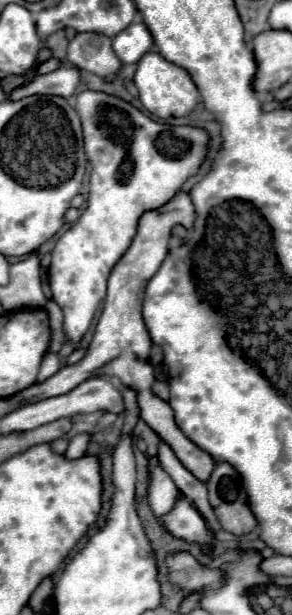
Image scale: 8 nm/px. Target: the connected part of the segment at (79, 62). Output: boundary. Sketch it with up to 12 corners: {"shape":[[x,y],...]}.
{"shape":[[94,32],[76,34],[66,60],[108,80],[120,60],[110,38]]}

